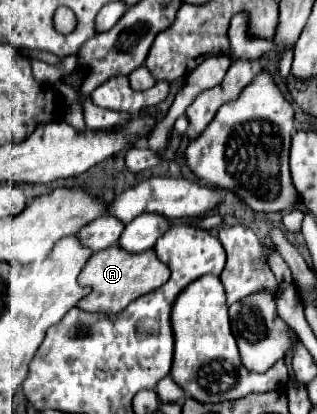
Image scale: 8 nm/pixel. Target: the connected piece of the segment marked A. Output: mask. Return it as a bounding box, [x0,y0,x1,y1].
[77,246,169,314]

